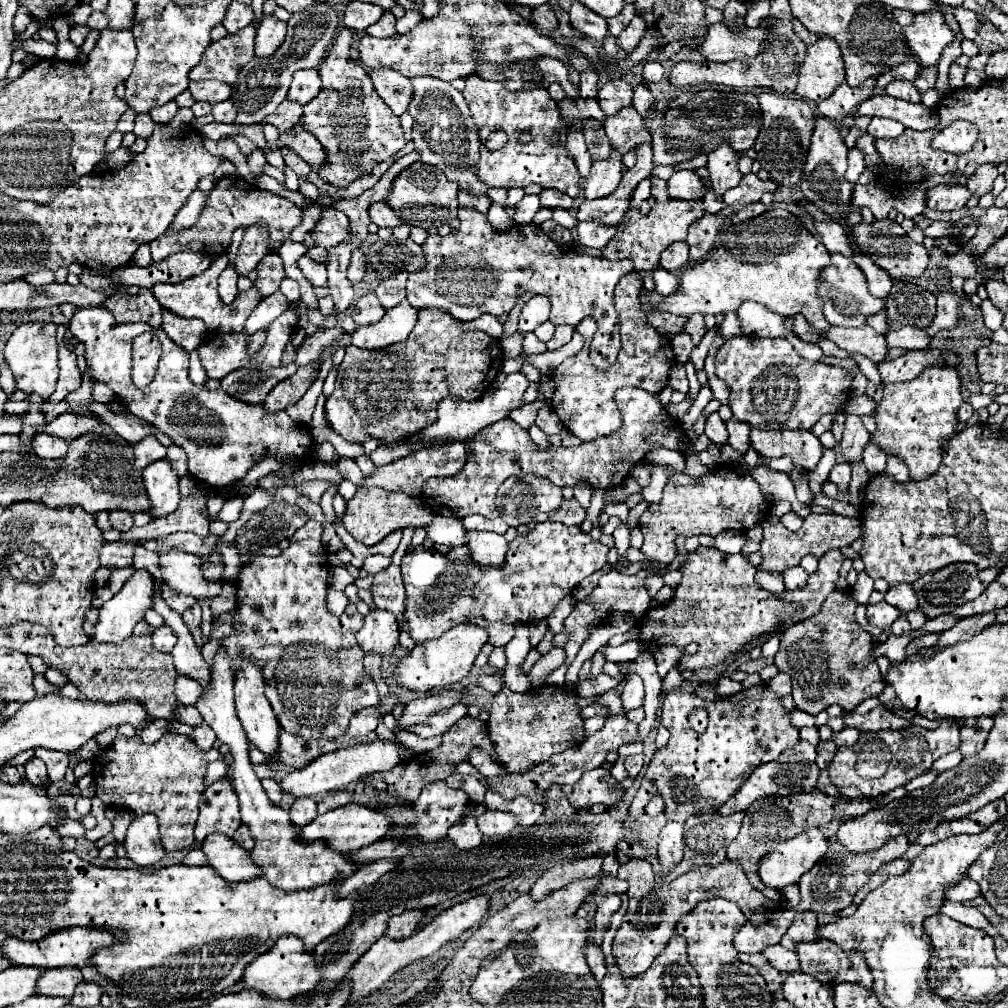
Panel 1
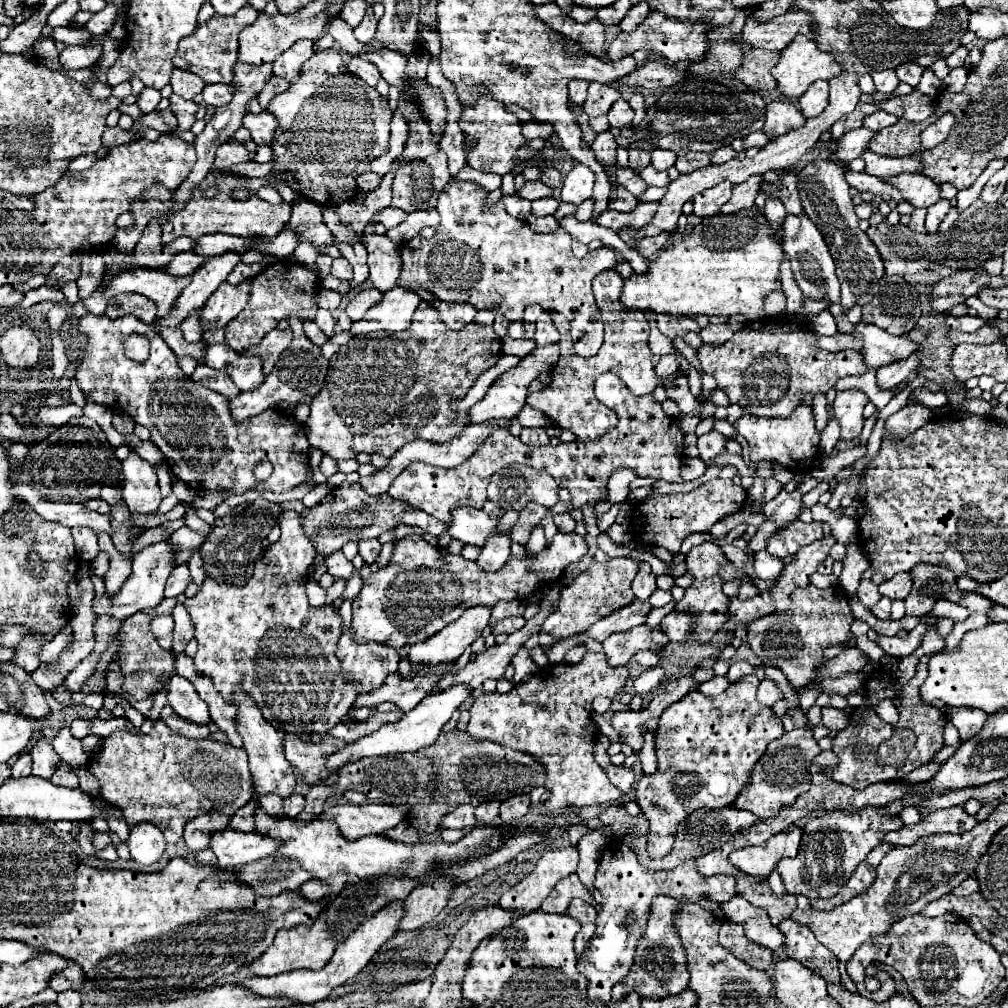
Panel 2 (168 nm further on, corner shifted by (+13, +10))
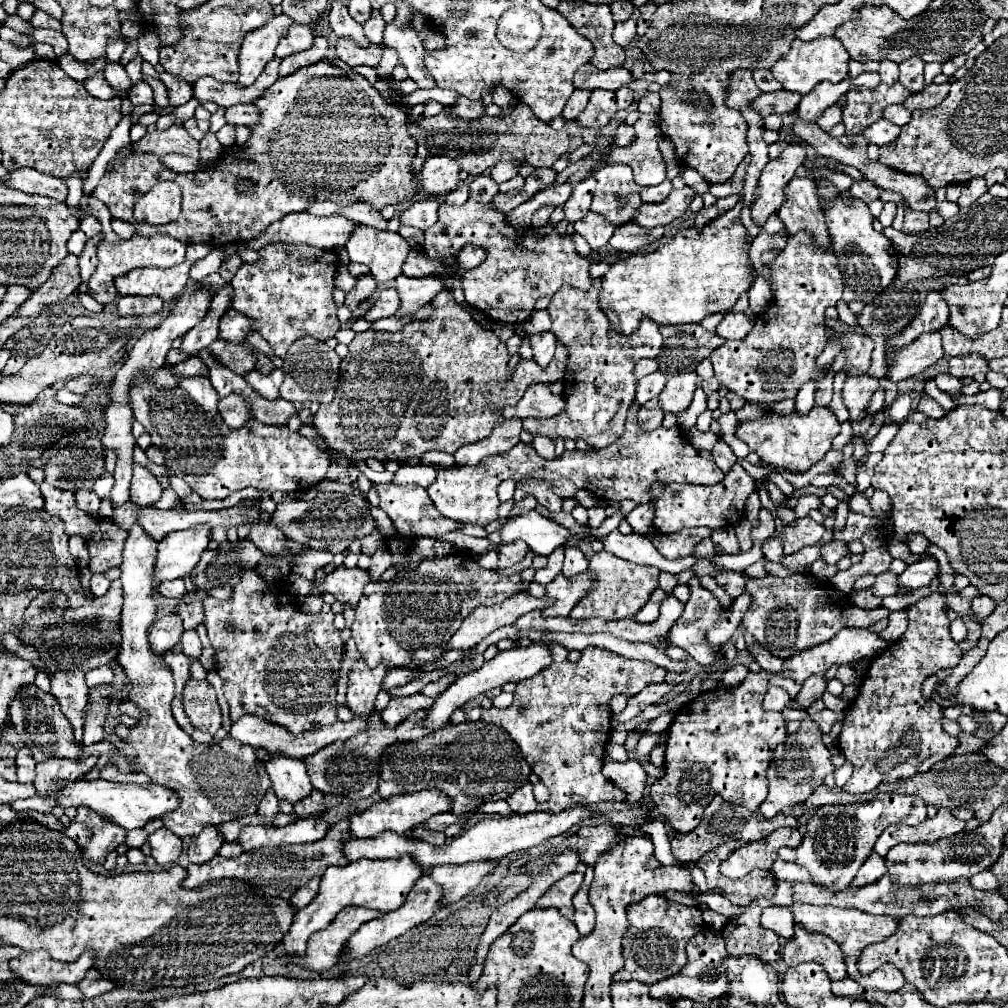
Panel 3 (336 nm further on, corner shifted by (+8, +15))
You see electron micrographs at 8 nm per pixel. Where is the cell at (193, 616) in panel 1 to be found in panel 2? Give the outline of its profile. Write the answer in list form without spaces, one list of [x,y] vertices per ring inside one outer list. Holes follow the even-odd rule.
[[[178,604],[174,608],[174,622],[176,622],[176,628],[174,628],[174,646],[172,646],[172,652],[174,654],[182,654],[186,644],[194,638],[194,626],[192,626],[192,620],[190,620],[190,614],[186,612],[186,608],[182,604]]]

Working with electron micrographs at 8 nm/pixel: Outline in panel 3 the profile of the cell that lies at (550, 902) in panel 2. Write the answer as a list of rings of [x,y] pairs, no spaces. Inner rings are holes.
[[[569,873],[567,877],[563,877],[561,881],[557,881],[557,885],[553,885],[553,889],[549,889],[539,901],[537,907],[557,907],[561,914],[569,920],[573,920],[575,913],[573,909],[573,895],[579,891],[583,883],[583,873]]]

